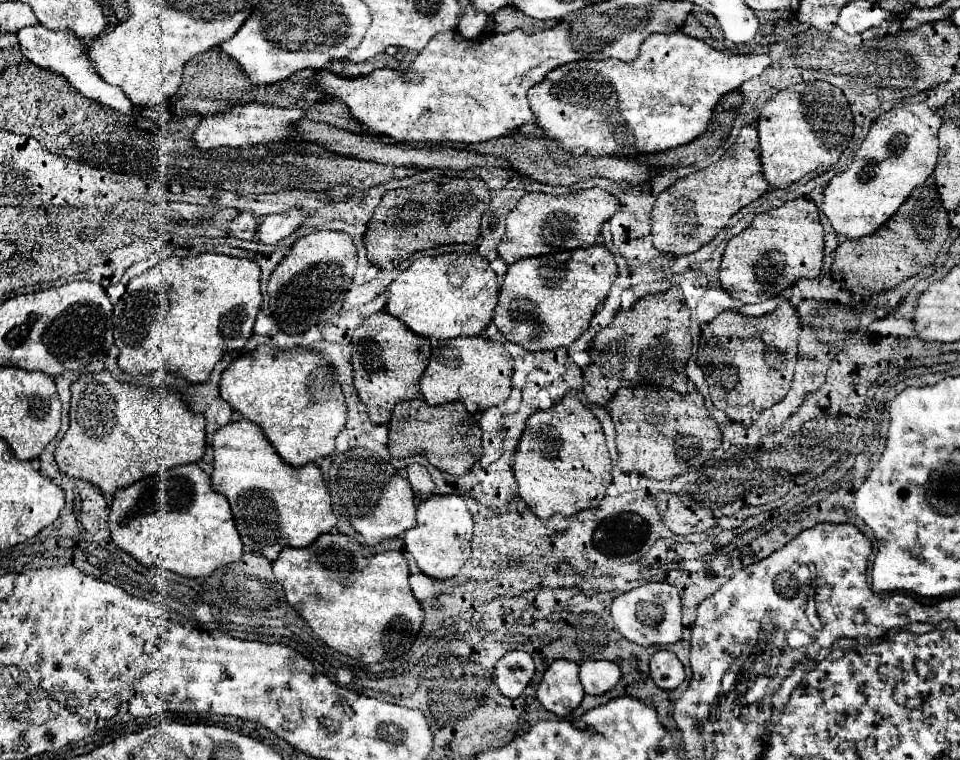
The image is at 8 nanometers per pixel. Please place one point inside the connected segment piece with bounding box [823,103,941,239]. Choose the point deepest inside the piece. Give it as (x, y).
(900, 151)

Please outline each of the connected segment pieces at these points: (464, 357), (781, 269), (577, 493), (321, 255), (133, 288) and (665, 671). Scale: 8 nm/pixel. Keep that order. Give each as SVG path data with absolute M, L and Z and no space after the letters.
M455 337L453 341L437 341L431 351L429 365L419 381L423 399L429 405L463 401L469 413L483 411L493 405L503 405L511 393L513 357L505 351L503 343L487 337Z
M797 197L781 207L759 213L745 231L727 243L719 271L721 287L731 291L743 303L761 303L779 295L801 277L815 279L823 265L823 237L819 209L809 197Z
M571 389L547 411L535 411L515 453L513 471L519 485L519 497L543 521L553 513L573 515L581 509L597 507L611 483L611 457L601 429L601 421Z
M323 229L301 237L291 247L291 255L283 257L271 273L269 309L279 327L289 335L301 335L309 327L329 321L343 305L345 291L351 285L357 267L357 247L353 237L343 231Z
M201 253L195 257L167 257L127 283L123 299L113 309L113 337L119 347L119 367L131 375L151 371L179 371L185 379L203 383L223 353L243 349L253 335L255 317L261 307L261 267L253 259L223 253Z
M661 649L661 651L653 653L649 667L651 667L653 681L661 689L675 689L685 679L685 669L683 669L681 661L677 659L675 653L671 653L667 649Z

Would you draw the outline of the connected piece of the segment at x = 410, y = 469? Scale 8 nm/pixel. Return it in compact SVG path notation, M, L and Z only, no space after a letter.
M411 463L411 465L407 465L405 471L407 471L407 479L409 479L411 487L413 487L413 493L415 493L415 497L419 501L423 501L431 493L435 493L435 483L433 483L433 479L431 479L431 475L429 475L425 465Z

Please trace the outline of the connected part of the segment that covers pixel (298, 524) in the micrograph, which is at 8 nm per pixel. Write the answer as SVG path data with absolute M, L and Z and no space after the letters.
M241 419L241 421L231 421L231 423L223 425L221 429L217 429L217 433L213 433L213 443L211 443L211 445L213 445L213 453L215 453L215 459L213 459L213 473L211 473L211 487L213 487L213 491L217 491L217 493L221 493L221 495L225 495L225 497L229 499L229 505L231 505L231 511L233 511L233 519L235 519L237 531L239 531L243 543L245 543L245 547L249 547L251 551L259 551L259 553L265 555L269 561L275 561L277 555L279 555L279 551L281 551L285 545L289 545L289 547L307 547L307 545L311 545L313 539L317 539L317 537L323 535L323 533L329 533L329 531L337 525L337 517L335 517L333 511L331 511L329 491L327 491L327 485L325 485L325 481L323 481L321 469L319 469L315 463L303 465L301 469L293 469L293 465L281 461L281 459L277 457L277 451L273 451L273 445L269 445L269 439L265 437L265 433L261 433L261 427L259 427L257 423L253 423L253 421L249 423L249 421L245 421L245 419Z

